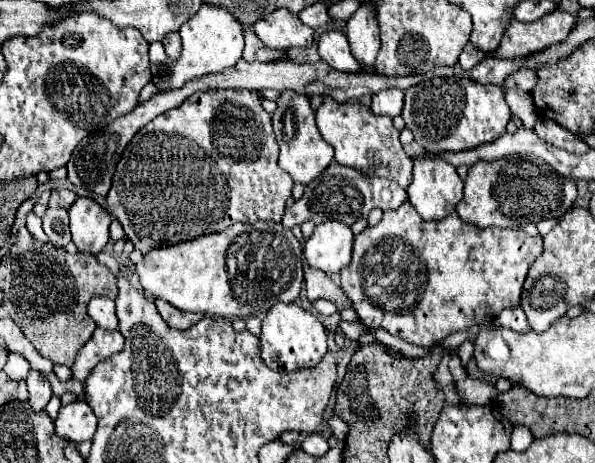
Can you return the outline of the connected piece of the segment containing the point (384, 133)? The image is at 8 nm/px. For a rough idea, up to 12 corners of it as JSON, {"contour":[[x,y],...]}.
{"contour":[[322,95],[316,123],[340,165],[404,189],[412,159],[392,117]]}

